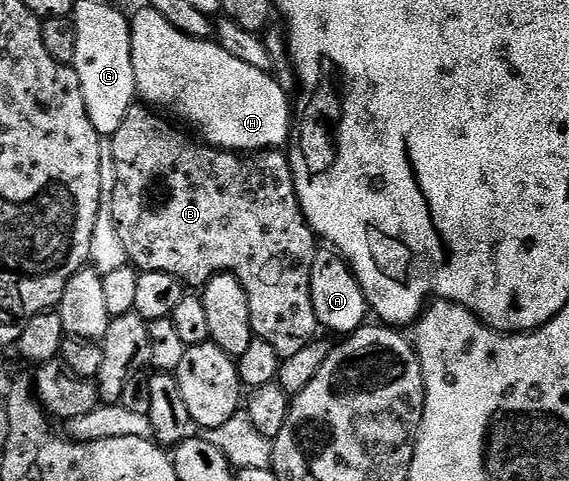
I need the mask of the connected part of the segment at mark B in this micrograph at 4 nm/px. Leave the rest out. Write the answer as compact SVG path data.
M134 105L131 109L127 109L127 117L123 117L123 125L119 125L117 132L111 136L115 173L117 174L115 189L111 196L113 220L115 221L115 229L119 233L119 241L125 250L126 260L141 271L171 273L171 277L181 280L182 283L193 289L204 288L205 282L216 275L233 275L241 282L249 298L251 329L254 336L267 341L267 345L271 345L271 349L275 349L275 353L280 355L282 359L295 357L295 353L299 353L299 349L314 342L319 334L315 309L311 305L311 265L319 250L319 240L310 229L309 223L301 211L301 203L297 200L297 190L288 154L281 149L270 149L256 153L223 151L210 147L208 143L198 141L196 138L193 138L194 140L188 139L183 132L176 131L168 123L168 121L170 122L168 118L165 120L160 117L165 118L148 106Z

